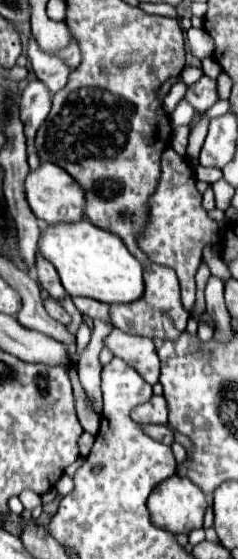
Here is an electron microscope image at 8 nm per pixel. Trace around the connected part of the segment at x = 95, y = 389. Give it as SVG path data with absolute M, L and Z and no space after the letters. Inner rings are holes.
M94 321L94 329L92 329L92 339L86 347L86 351L82 351L80 355L80 369L78 369L78 377L82 387L88 391L88 396L92 397L96 409L99 414L103 409L103 398L101 391L101 371L99 355L104 347L105 338L111 333L113 326L102 321Z

